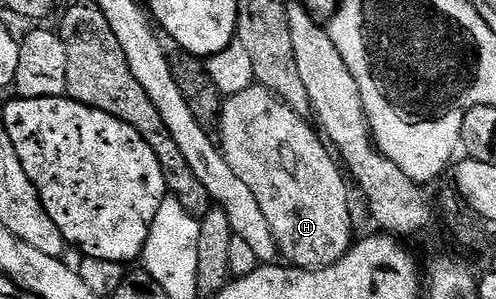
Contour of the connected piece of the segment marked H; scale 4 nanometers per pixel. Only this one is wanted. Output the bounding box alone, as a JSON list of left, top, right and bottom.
[218,86,354,268]

